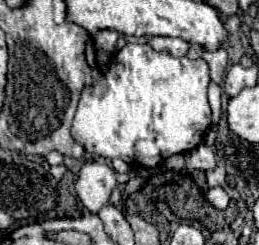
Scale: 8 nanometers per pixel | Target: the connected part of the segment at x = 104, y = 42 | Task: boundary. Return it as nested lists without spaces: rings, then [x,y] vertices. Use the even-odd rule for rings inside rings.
[[[103,29],[103,31],[99,31],[99,33],[93,37],[97,49],[107,51],[109,55],[115,53],[115,43],[117,43],[117,39],[119,39],[119,33],[117,33],[117,31],[111,31],[111,29]]]

